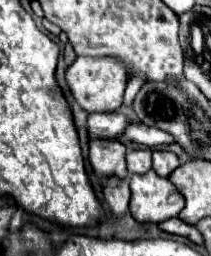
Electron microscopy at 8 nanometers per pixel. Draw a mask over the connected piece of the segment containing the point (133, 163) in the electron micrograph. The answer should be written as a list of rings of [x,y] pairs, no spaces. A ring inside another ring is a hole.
[[[144,148],[144,150],[128,152],[126,164],[128,164],[130,174],[146,174],[148,170],[152,170],[152,150]]]

